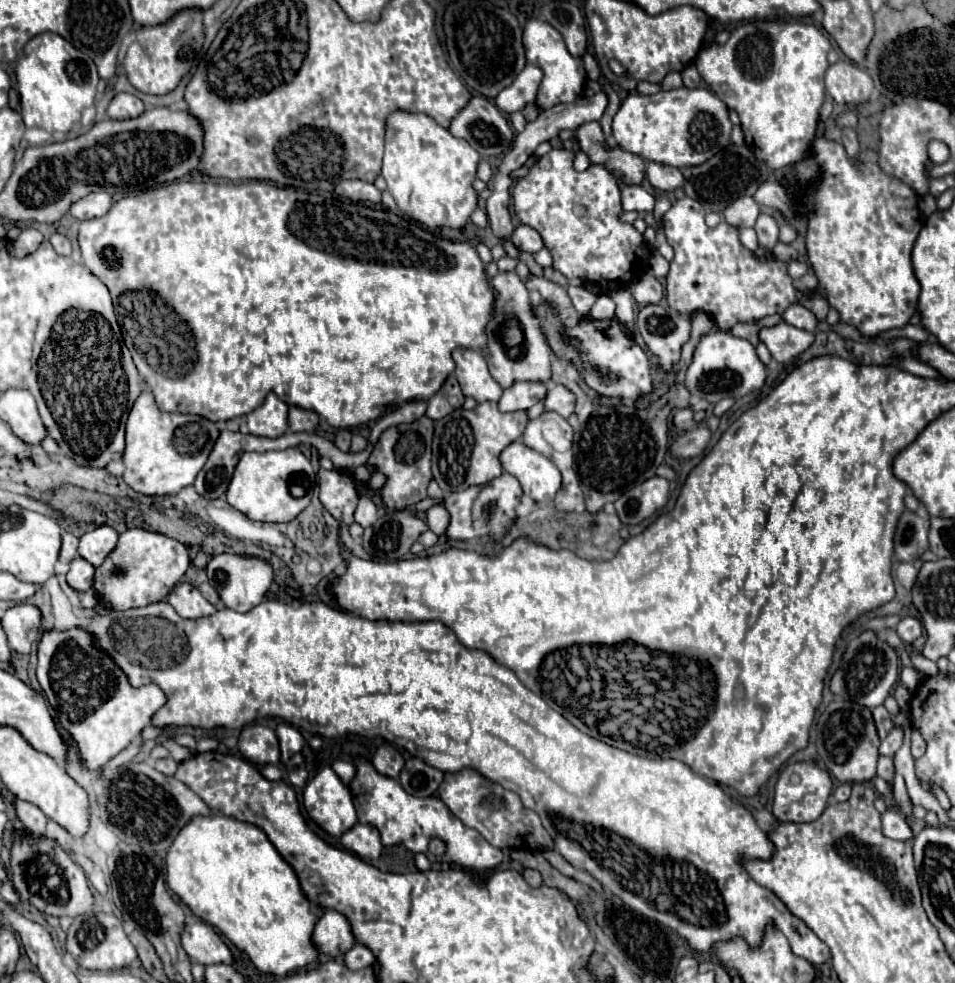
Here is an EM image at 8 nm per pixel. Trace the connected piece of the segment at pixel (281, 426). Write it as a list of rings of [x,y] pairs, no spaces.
[[[269,393],[265,403],[241,417],[241,431],[261,437],[281,437],[287,431],[287,405],[275,395]]]

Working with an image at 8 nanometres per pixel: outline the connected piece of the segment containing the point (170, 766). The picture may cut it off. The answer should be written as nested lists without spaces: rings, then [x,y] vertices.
[[[173,757],[159,759],[159,761],[155,763],[155,769],[157,769],[157,771],[161,771],[161,773],[165,773],[165,775],[175,775],[177,767],[179,767],[179,761],[175,761]]]

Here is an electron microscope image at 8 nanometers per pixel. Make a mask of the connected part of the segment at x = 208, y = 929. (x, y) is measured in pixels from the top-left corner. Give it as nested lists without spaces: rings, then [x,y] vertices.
[[[203,921],[187,923],[185,931],[181,933],[181,943],[183,943],[183,949],[187,951],[187,955],[201,965],[235,963],[231,949],[221,941],[221,937],[215,933],[215,929]]]

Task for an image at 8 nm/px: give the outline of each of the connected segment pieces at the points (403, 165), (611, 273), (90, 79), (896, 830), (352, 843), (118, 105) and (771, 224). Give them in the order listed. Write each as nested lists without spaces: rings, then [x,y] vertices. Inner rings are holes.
[[[395,111],[387,121],[383,177],[397,207],[413,221],[431,229],[463,229],[477,209],[479,193],[473,189],[481,155],[465,141],[453,137],[423,113]]]
[[[551,149],[547,155],[539,157],[537,163],[529,169],[529,173],[517,181],[513,191],[513,209],[515,219],[523,225],[533,227],[545,241],[553,257],[553,267],[561,271],[567,279],[585,279],[597,285],[605,285],[609,291],[621,289],[629,285],[629,277],[637,279],[647,269],[647,245],[643,235],[633,229],[633,225],[625,225],[619,221],[621,213],[621,193],[617,181],[609,169],[603,165],[591,165],[583,173],[573,169],[573,153],[567,149]]]
[[[41,33],[25,45],[17,57],[15,77],[25,125],[41,127],[49,133],[67,133],[81,119],[81,111],[93,107],[99,81],[93,59],[77,51],[57,33]]]
[[[887,809],[881,815],[881,821],[883,821],[883,833],[885,833],[885,837],[897,839],[897,841],[907,841],[907,839],[913,837],[911,827],[907,825],[907,819],[905,819],[905,815],[901,811]]]
[[[355,823],[349,831],[345,831],[341,835],[341,845],[359,855],[361,859],[377,859],[381,855],[381,835],[373,825],[363,825],[363,823]]]
[[[117,93],[107,107],[107,115],[111,119],[133,119],[139,117],[143,111],[143,101],[131,93]]]
[[[761,213],[757,223],[755,223],[755,231],[757,231],[757,239],[759,239],[759,245],[765,247],[765,249],[773,249],[775,243],[779,241],[779,225],[777,221],[767,215],[767,213]]]

